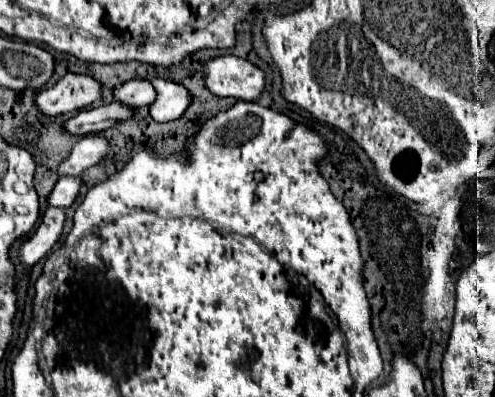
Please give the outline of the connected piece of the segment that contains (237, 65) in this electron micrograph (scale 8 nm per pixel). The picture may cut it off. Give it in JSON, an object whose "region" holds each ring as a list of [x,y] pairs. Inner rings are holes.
{"region":[[[219,56],[203,64],[203,84],[213,96],[251,102],[261,94],[265,74],[243,58]]]}

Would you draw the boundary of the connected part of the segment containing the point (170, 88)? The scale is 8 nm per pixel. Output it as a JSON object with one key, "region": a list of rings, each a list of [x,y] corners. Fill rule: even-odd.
{"region":[[[161,78],[151,80],[157,98],[149,106],[149,114],[155,122],[171,122],[177,120],[189,106],[189,92],[175,82],[167,82]]]}

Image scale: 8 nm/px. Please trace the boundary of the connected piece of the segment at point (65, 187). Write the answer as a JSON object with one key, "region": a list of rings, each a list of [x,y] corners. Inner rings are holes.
{"region":[[[63,178],[63,180],[57,180],[53,192],[47,196],[47,206],[69,208],[75,202],[75,198],[77,198],[79,188],[81,188],[81,178]]]}

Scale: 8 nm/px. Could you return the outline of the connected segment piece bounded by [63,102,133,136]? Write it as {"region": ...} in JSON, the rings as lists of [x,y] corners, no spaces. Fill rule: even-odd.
{"region":[[[111,102],[109,106],[77,112],[73,118],[63,122],[63,128],[75,136],[89,136],[89,134],[99,134],[111,128],[115,122],[127,120],[131,116],[133,116],[131,108],[127,108],[125,104]]]}

